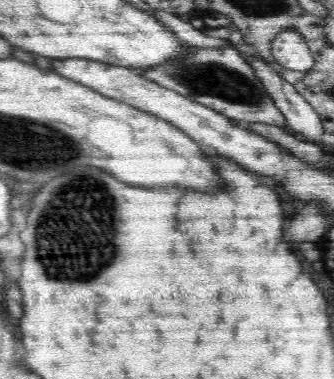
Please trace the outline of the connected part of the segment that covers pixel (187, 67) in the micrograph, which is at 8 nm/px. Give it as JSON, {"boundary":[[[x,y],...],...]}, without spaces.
{"boundary":[[[188,47],[183,54],[185,60],[165,64],[155,70],[139,72],[147,79],[171,89],[181,96],[201,103],[240,123],[261,122],[273,126],[284,126],[285,117],[267,94],[254,70],[244,61],[239,49],[199,49]]]}

